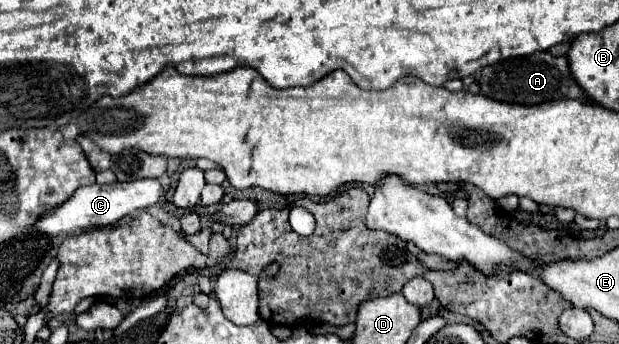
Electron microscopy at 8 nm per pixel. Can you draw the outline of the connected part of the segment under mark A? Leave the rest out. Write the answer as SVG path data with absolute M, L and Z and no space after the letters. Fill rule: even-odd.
M536 52L524 58L508 58L508 60L496 62L492 66L486 66L480 72L480 76L476 76L476 80L480 84L480 94L490 96L498 102L524 104L524 106L534 106L550 100L568 100L568 98L590 102L586 92L574 80L568 66L568 58L552 56L550 52Z

